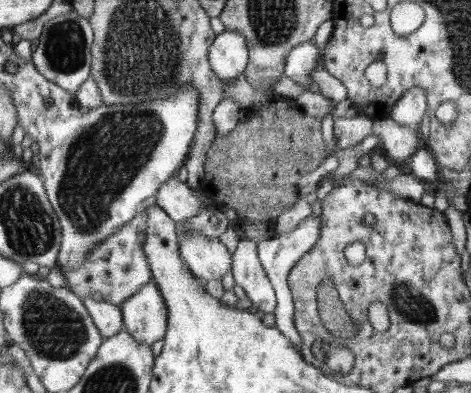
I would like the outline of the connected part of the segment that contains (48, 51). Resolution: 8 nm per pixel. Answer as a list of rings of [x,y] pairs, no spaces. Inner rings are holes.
[[[71,8],[69,14],[53,18],[45,24],[43,34],[37,38],[31,54],[35,68],[51,82],[59,84],[69,94],[75,94],[77,88],[91,76],[91,46],[93,46],[93,28],[87,18],[81,18],[77,10]]]

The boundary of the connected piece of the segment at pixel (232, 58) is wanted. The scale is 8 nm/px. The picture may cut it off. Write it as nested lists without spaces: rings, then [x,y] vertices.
[[[221,32],[213,40],[213,46],[209,48],[209,64],[225,84],[233,84],[233,80],[245,72],[247,62],[249,46],[245,36],[237,32]]]

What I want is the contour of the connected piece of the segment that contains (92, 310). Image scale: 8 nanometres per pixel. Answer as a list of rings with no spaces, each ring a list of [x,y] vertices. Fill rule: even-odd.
[[[85,298],[83,306],[87,308],[91,320],[95,322],[95,326],[99,328],[99,334],[103,338],[115,336],[123,330],[123,316],[121,316],[121,308],[109,302],[95,302],[93,298]]]

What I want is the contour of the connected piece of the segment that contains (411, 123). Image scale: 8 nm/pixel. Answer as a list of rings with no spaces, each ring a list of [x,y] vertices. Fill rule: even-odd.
[[[413,86],[403,94],[403,98],[399,98],[399,102],[395,102],[395,106],[389,110],[387,116],[397,124],[419,132],[421,116],[427,112],[425,108],[427,108],[427,90]]]

